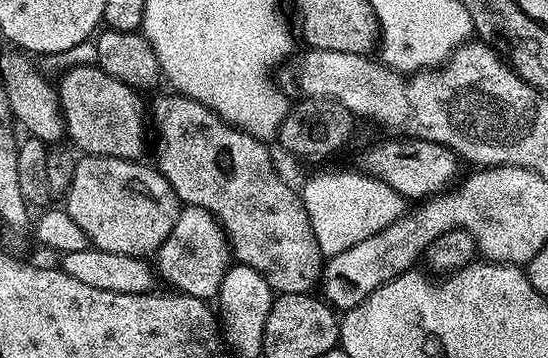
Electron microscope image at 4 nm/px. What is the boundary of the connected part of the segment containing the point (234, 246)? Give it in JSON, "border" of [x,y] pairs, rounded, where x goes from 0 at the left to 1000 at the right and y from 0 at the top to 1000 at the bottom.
{"border":[[[319,254],[305,257],[281,274],[277,293],[274,282],[274,338],[285,346],[283,469],[307,503],[310,522],[318,522],[321,547],[336,573],[369,578],[394,609],[409,637],[422,715],[436,737],[469,751],[505,821],[569,818],[582,799],[595,718],[580,690],[580,668],[573,668],[553,547],[518,508],[516,489],[496,453],[491,408],[458,372],[409,338],[383,299],[354,274]]]}

